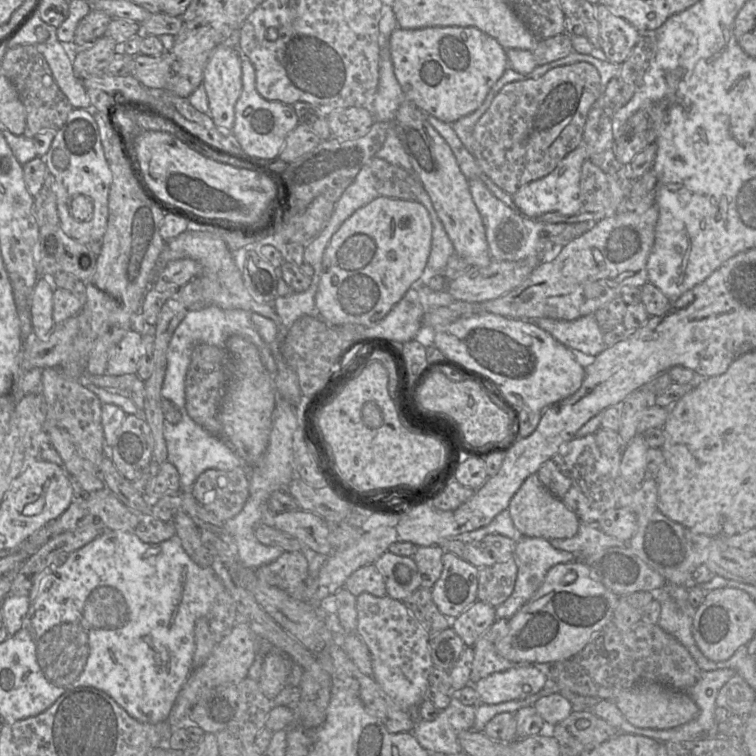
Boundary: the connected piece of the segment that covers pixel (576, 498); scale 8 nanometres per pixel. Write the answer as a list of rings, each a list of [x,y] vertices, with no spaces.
[[[594,434],[573,438],[562,444],[558,452],[542,464],[536,474],[545,488],[573,511],[581,523],[596,524],[597,526],[597,521],[601,515],[616,507],[615,479],[613,480],[610,476],[609,463],[601,454]]]

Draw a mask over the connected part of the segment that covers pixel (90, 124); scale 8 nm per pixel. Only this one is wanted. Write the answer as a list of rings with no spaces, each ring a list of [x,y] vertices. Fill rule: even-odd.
[[[74,108],[51,143],[43,158],[47,171],[54,177],[53,191],[64,233],[87,245],[101,241],[108,223],[108,199],[112,172],[105,158],[100,133],[89,109]]]

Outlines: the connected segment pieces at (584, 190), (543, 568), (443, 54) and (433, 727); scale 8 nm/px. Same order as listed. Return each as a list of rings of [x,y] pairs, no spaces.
[[[587,159],[581,168],[578,212],[572,216],[548,212],[531,220],[545,223],[598,222],[619,212],[619,205],[624,199],[618,178],[607,175]]]
[[[521,536],[516,542],[514,557],[517,565],[517,575],[514,589],[509,598],[495,607],[496,620],[510,619],[539,589],[547,572],[555,565],[569,563],[578,557],[571,552],[554,548],[548,540]]]
[[[397,27],[389,37],[389,50],[406,100],[449,124],[480,107],[491,87],[509,67],[506,49],[476,27]]]
[[[451,696],[449,705],[433,721],[416,718],[411,731],[419,744],[431,754],[457,754],[463,751],[458,735],[473,730],[476,706],[464,705]]]

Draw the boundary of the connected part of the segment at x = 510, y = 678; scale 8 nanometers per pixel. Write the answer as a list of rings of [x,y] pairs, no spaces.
[[[521,665],[480,679],[474,688],[480,703],[499,704],[523,700],[542,690],[548,682],[544,670],[536,665]]]

